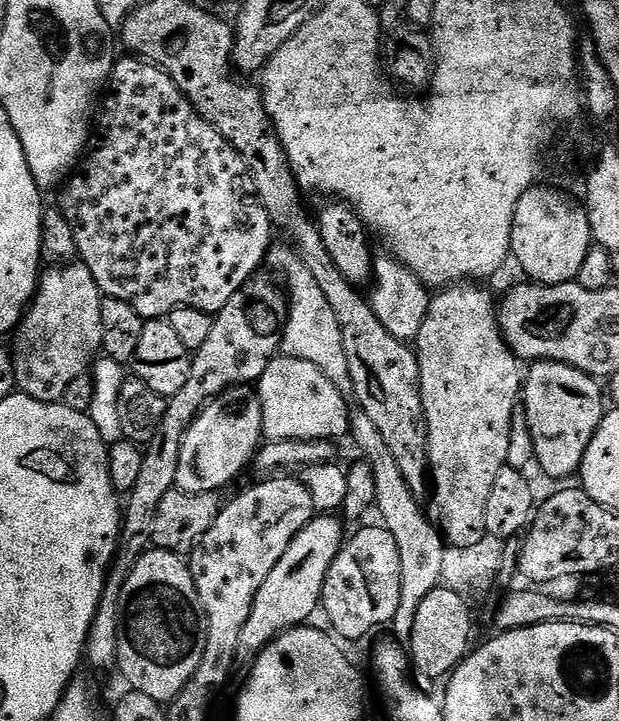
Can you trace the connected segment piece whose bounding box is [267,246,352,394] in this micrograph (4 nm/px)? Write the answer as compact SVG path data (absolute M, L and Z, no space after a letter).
M273 247L267 258L267 263L273 264L277 273L284 272L283 279L286 281L286 295L289 299L288 320L284 323L283 355L302 358L318 366L318 370L322 370L322 374L326 374L326 378L334 382L339 392L351 393L350 370L344 359L342 330L338 326L338 318L334 318L334 310L330 310L330 302L326 302L326 294L322 294L318 282L314 282L314 274L306 270L291 247L283 247Z

